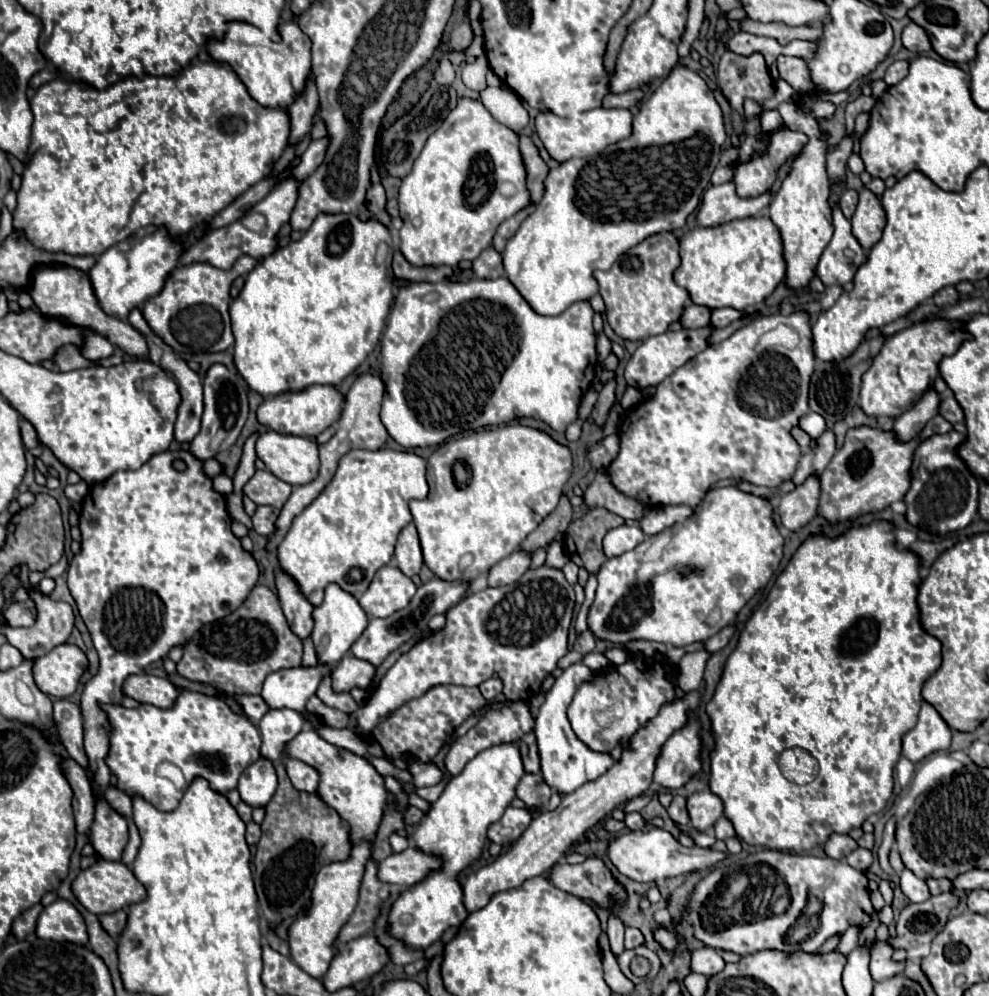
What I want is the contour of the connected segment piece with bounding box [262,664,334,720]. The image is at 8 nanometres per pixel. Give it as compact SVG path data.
M316 664L316 666L298 666L290 670L278 670L270 674L262 688L262 698L270 708L290 708L302 710L308 720L306 700L316 694L320 682L330 676L334 666Z

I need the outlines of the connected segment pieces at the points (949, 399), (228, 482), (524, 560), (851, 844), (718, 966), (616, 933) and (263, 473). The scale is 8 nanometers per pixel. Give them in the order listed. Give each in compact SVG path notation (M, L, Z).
M940 376L934 380L934 388L942 394L942 406L940 406L940 414L952 422L952 424L964 424L964 410L958 404L958 400L954 398L952 390L944 384L944 380Z
M218 474L214 478L214 488L220 492L220 494L230 494L232 492L232 478L226 476L226 474Z
M520 550L512 552L504 560L500 560L496 566L490 568L488 572L488 586L498 588L506 584L514 584L530 566L530 556L522 554Z
M832 834L822 848L826 856L840 860L840 858L846 858L854 848L858 848L858 844L848 834Z
M702 946L702 948L692 950L690 958L692 958L692 972L704 974L708 978L718 974L718 972L722 972L724 966L726 966L722 956L714 948L710 948L710 946Z
M610 916L608 920L608 938L610 938L610 948L614 956L620 956L624 952L624 926L616 916Z
M256 470L256 474L246 482L244 494L256 504L282 508L292 494L292 486L288 482L282 482L268 470Z

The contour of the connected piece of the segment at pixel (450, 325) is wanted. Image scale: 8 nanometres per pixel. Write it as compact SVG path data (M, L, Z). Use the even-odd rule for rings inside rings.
M474 278L468 282L436 282L436 284L412 282L412 284L402 286L394 298L392 310L388 314L386 330L382 334L380 372L382 372L384 386L386 386L384 400L382 400L382 424L386 426L388 434L404 448L434 446L462 430L502 424L502 422L510 422L522 416L536 416L544 420L546 424L550 424L554 430L566 430L566 426L578 418L578 404L594 378L594 366L598 362L596 332L592 328L592 318L594 318L594 310L588 300L574 302L568 310L564 310L558 316L542 316L536 310L532 310L532 306L522 298L522 294L514 288L514 284L508 278L496 278L496 280Z

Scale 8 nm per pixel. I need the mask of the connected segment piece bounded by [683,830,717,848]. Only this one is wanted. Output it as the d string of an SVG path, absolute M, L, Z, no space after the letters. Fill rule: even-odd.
M683 831L684 834L691 836L698 847L710 848L717 841L716 837L711 833L703 833L697 831Z

